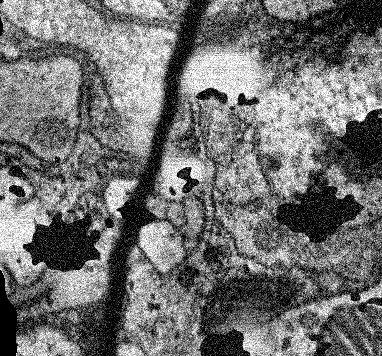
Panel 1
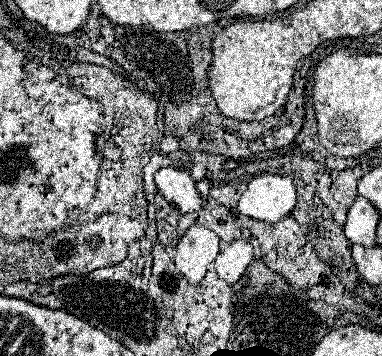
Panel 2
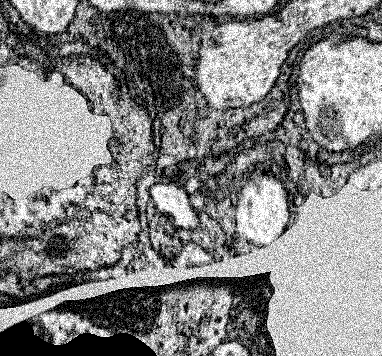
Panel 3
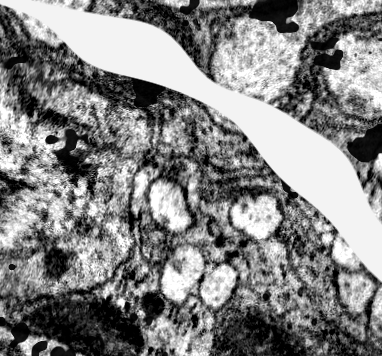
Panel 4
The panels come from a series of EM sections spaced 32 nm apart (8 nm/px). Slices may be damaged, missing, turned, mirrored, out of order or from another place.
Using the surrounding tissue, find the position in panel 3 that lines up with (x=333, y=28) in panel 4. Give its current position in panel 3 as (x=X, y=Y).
(x=308, y=39)

